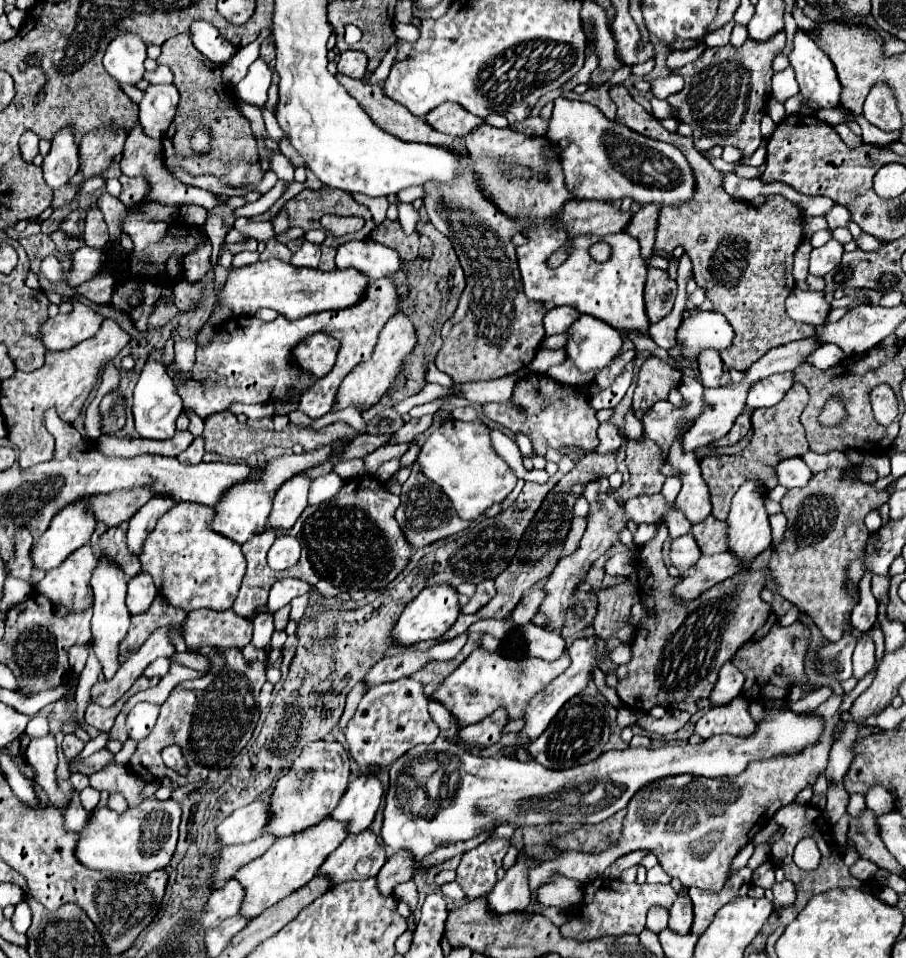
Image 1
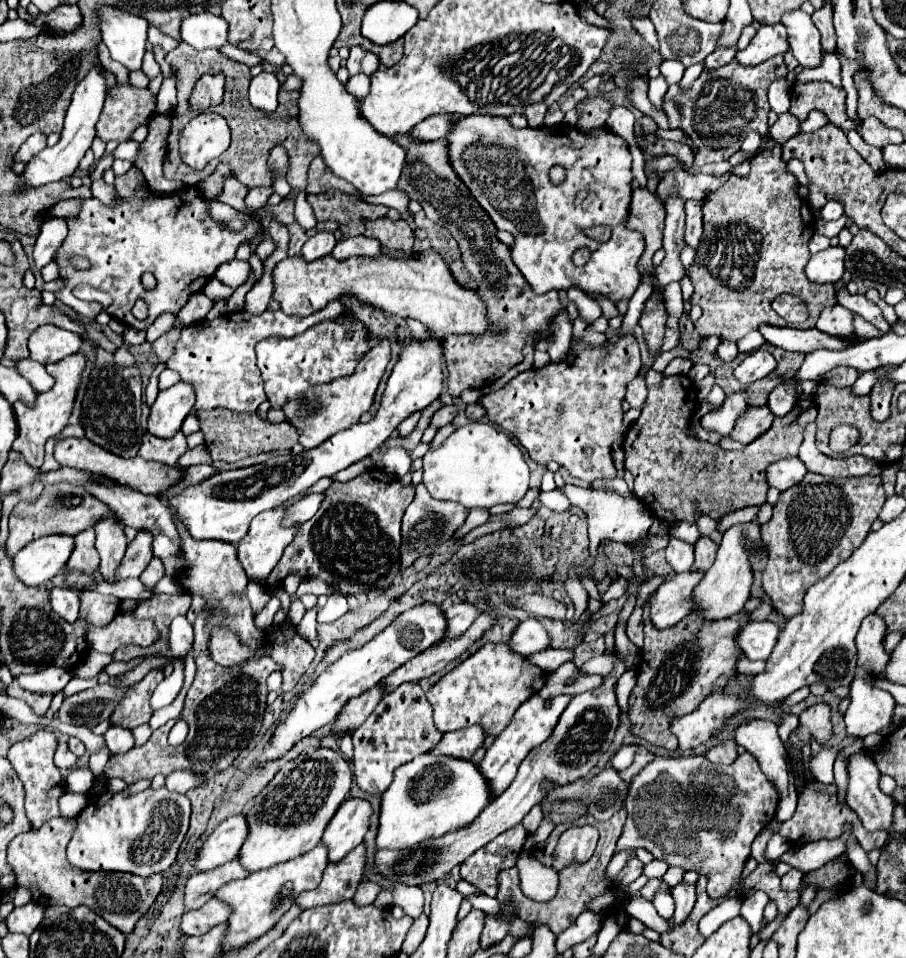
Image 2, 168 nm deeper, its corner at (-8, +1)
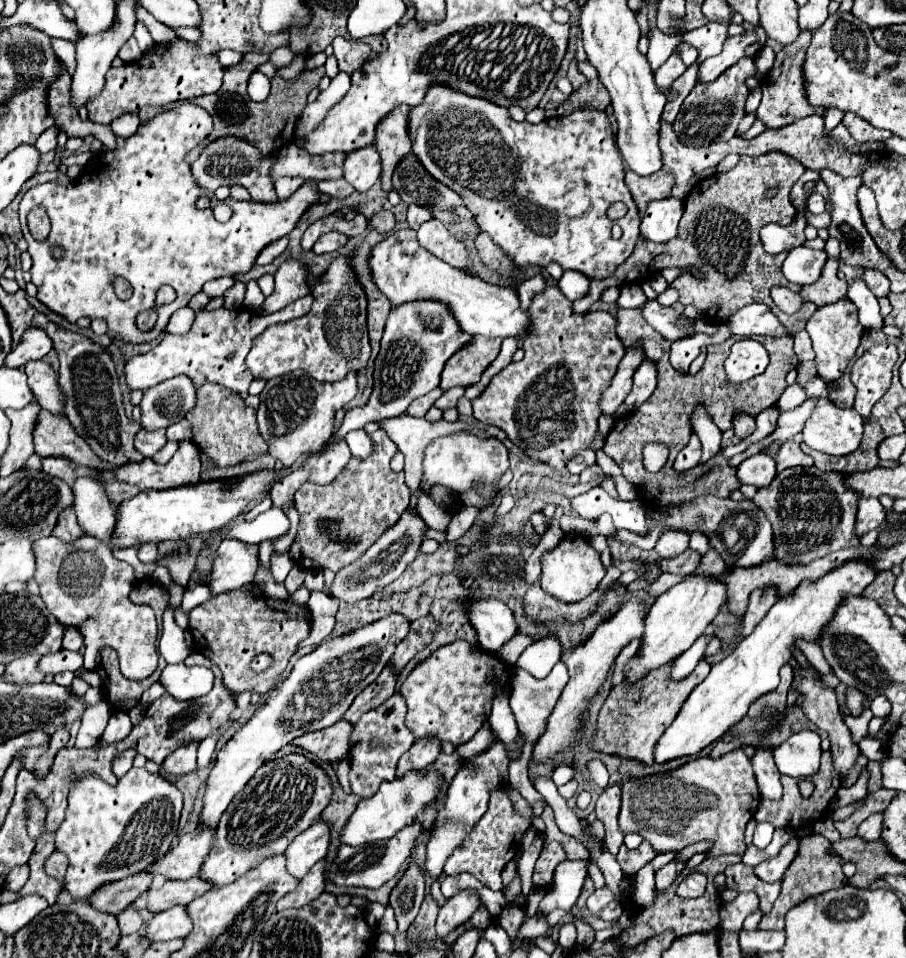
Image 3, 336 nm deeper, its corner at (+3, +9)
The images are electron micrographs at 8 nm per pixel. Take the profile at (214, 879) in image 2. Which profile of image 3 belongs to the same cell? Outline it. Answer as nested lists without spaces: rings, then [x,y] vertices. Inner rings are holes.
[[[190,878],[186,882],[180,880],[168,880],[164,882],[162,888],[150,888],[148,890],[148,904],[146,908],[150,912],[162,912],[168,910],[172,906],[188,906],[194,898],[202,896],[206,890],[210,888],[208,882],[204,882],[202,878]]]

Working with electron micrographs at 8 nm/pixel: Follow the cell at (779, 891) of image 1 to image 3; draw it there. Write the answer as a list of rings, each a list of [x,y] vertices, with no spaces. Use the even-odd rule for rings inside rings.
[[[790,838],[782,846],[782,850],[778,852],[778,856],[774,856],[770,860],[764,860],[758,866],[754,866],[756,876],[760,880],[764,880],[764,882],[778,882],[778,880],[782,880],[786,868],[792,864],[796,852],[798,852],[798,838]]]

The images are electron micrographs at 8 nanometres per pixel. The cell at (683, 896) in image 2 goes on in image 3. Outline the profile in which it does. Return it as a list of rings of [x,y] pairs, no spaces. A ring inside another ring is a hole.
[[[686,861],[668,862],[666,866],[662,866],[656,872],[656,888],[666,890],[674,882],[674,878],[678,876],[678,871],[681,872],[685,867]]]

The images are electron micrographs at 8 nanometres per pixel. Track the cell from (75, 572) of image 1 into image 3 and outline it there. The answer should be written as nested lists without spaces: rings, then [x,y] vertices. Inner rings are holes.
[[[72,508],[62,510],[60,516],[58,516],[58,524],[56,524],[52,536],[60,538],[60,540],[64,540],[64,542],[72,542],[72,540],[78,540],[82,534],[84,534],[84,532],[82,532],[82,528],[80,528],[78,522],[76,522],[74,510],[72,510]]]

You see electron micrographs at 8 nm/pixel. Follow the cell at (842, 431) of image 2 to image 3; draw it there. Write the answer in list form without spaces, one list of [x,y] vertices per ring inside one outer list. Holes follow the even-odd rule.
[[[814,378],[806,384],[806,396],[808,398],[816,398],[816,408],[812,410],[810,418],[804,424],[802,430],[802,440],[818,452],[830,454],[830,456],[846,456],[858,450],[860,442],[862,442],[862,432],[864,432],[864,420],[862,416],[858,416],[854,410],[844,410],[844,408],[836,408],[832,404],[832,400],[826,394],[826,382],[822,378]]]

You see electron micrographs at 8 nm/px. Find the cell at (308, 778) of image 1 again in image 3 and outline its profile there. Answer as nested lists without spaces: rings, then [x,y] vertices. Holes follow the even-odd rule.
[[[286,754],[260,766],[222,814],[214,848],[210,848],[198,876],[212,886],[226,886],[262,860],[282,854],[300,832],[320,818],[330,798],[332,780],[302,754]]]

